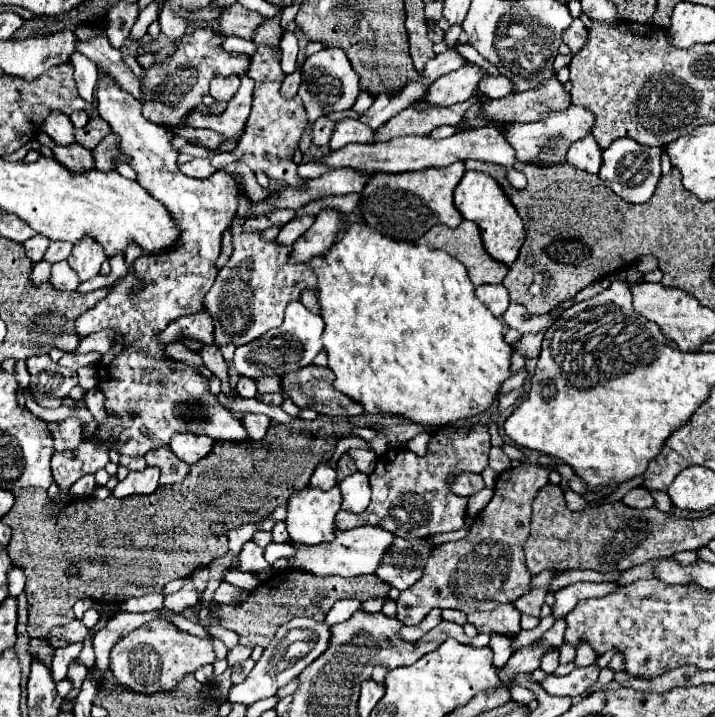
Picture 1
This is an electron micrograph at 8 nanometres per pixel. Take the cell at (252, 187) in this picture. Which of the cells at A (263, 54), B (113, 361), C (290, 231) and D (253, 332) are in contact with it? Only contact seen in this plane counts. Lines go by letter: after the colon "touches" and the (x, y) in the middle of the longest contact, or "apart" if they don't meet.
A: touches (242, 163)
B: touches (229, 173)
C: apart
D: touches (243, 188)

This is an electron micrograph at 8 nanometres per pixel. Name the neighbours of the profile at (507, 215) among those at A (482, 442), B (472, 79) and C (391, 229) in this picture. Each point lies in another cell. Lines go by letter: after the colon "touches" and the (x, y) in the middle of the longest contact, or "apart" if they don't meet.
A: apart
B: apart
C: touches (452, 197)

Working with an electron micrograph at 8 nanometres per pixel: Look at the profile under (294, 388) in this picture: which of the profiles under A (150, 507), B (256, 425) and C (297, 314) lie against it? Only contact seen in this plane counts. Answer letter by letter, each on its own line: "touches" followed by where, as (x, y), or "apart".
A: touches (339, 416)
B: apart
C: touches (297, 369)

